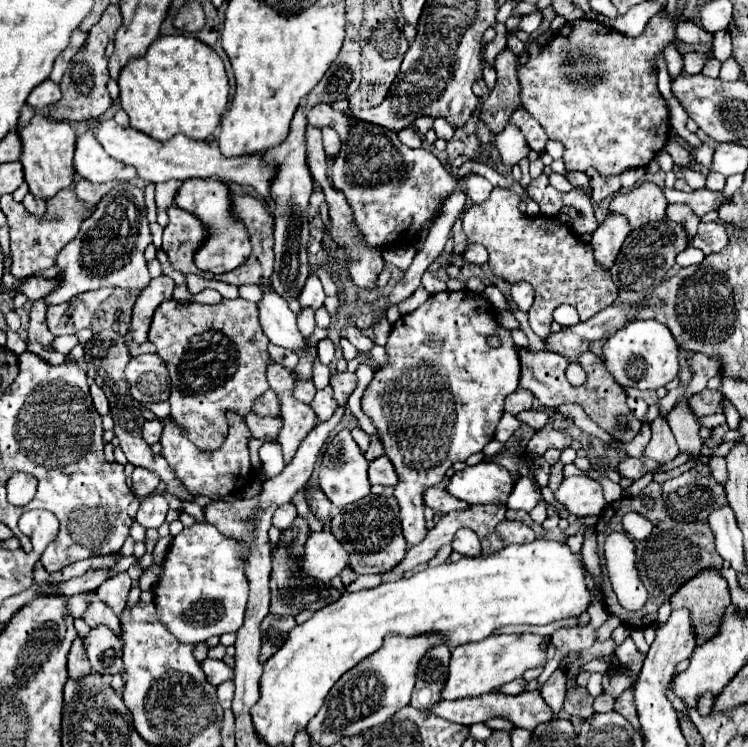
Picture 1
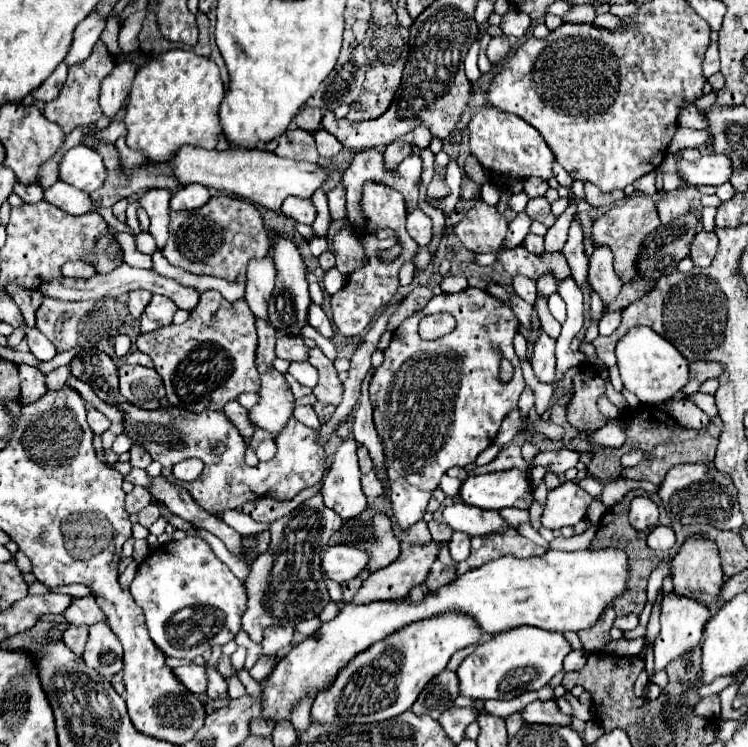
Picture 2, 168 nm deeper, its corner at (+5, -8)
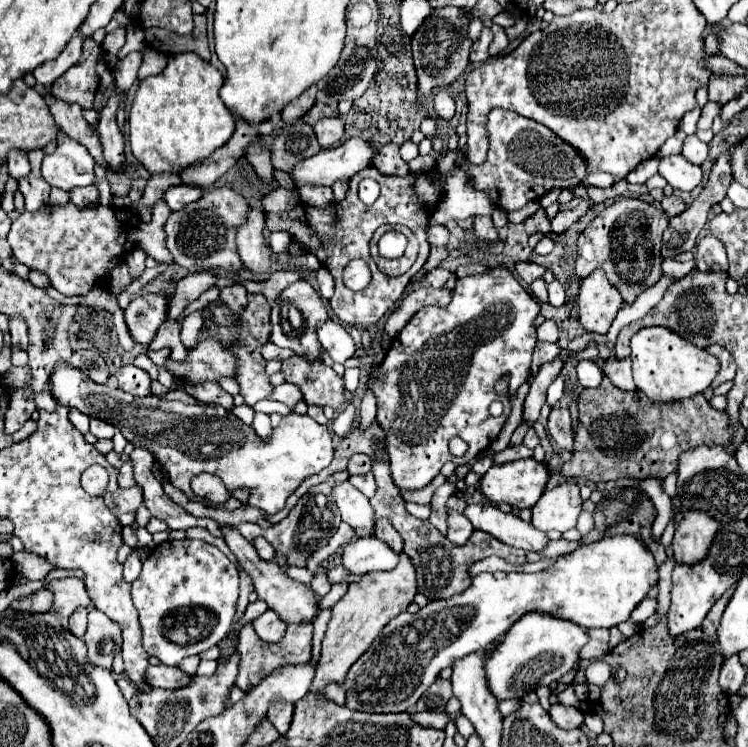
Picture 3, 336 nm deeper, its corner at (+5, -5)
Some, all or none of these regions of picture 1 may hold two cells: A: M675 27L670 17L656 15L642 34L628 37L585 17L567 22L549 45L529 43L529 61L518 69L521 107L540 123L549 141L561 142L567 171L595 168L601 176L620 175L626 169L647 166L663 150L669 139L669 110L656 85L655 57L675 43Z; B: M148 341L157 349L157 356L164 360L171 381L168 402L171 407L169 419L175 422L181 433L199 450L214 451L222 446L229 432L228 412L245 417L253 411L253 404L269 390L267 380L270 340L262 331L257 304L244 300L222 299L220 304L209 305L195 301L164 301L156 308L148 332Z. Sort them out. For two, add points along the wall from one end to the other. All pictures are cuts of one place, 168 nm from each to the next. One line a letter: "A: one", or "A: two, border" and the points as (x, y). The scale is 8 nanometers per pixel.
A: one
B: one

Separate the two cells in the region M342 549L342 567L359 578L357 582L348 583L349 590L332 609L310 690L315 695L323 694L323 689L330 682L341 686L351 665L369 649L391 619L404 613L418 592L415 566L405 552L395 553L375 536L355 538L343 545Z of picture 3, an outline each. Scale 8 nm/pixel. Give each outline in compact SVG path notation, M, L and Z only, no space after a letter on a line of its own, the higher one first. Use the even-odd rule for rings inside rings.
M375 536L355 538L343 545L342 549L342 567L353 576L394 569L399 562L398 554Z
M405 552L398 553L399 562L394 569L372 571L360 576L357 582L348 583L347 593L334 605L331 620L327 625L321 658L316 666L311 692L323 694L323 689L330 682L342 685L348 669L369 649L375 637L380 635L383 627L409 607L418 592L417 574L411 558Z

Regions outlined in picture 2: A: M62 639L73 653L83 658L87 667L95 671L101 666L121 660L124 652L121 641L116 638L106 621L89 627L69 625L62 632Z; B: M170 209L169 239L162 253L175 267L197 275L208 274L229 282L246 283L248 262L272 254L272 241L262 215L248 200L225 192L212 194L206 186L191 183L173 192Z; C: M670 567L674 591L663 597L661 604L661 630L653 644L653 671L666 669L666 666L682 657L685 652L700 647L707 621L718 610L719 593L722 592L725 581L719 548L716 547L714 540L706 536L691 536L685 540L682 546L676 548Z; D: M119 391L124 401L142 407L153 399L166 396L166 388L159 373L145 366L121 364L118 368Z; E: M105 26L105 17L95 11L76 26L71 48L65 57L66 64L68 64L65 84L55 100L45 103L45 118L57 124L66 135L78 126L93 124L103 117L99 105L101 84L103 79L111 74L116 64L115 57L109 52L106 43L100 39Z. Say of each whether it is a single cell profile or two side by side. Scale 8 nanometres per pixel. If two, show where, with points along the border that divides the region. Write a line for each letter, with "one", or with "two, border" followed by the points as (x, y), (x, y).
A: two, border (88, 627), (87, 639), (81, 655)
B: two, border (213, 194), (205, 204), (196, 208), (172, 211)
C: two, border (674, 590), (676, 593), (697, 599), (712, 614)
D: one
E: two, border (99, 38), (85, 59), (68, 66)

